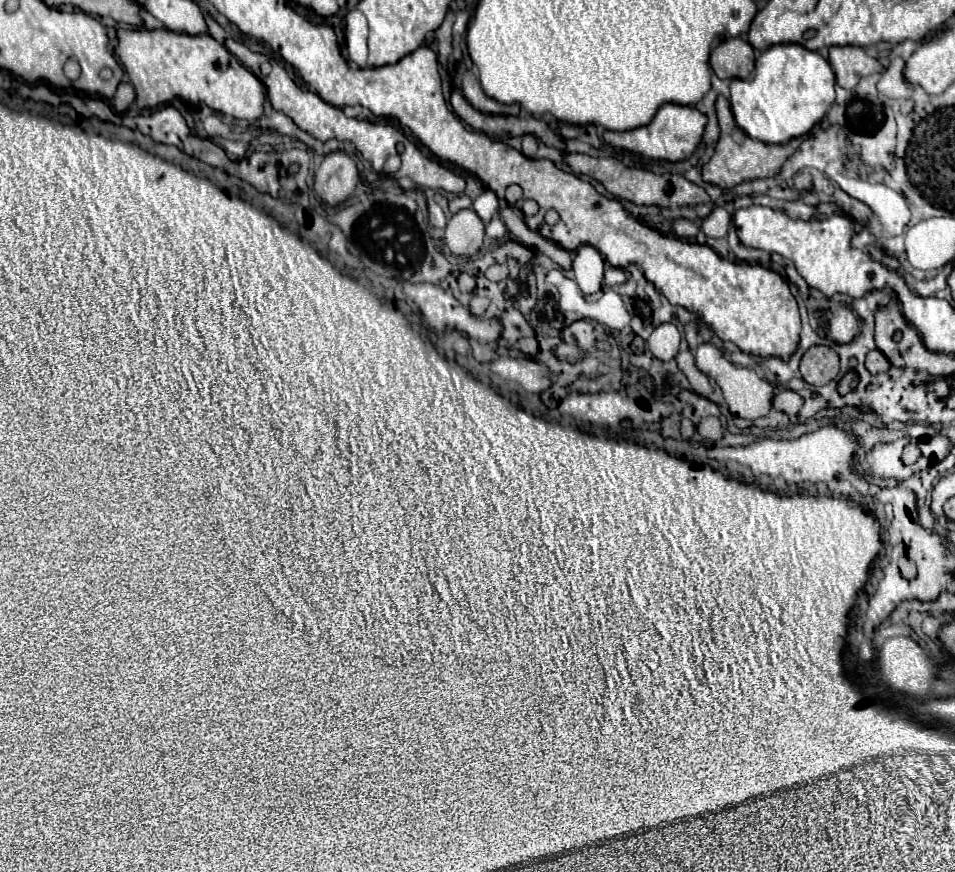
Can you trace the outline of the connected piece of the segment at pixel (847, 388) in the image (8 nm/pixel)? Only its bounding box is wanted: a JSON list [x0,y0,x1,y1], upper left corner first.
[837,372,859,396]

